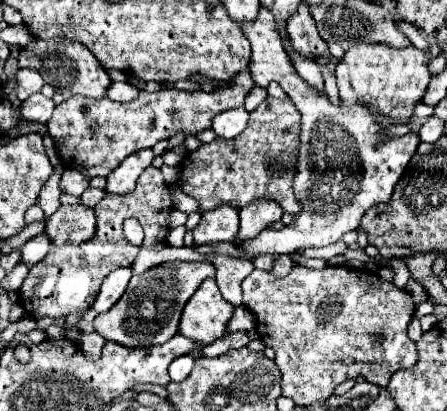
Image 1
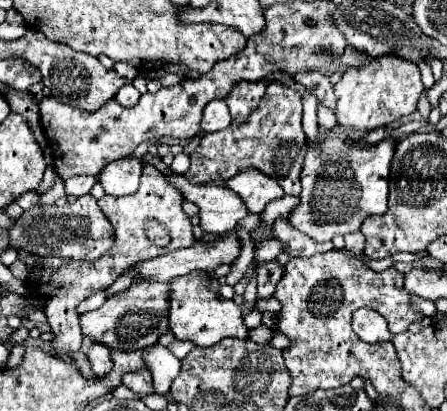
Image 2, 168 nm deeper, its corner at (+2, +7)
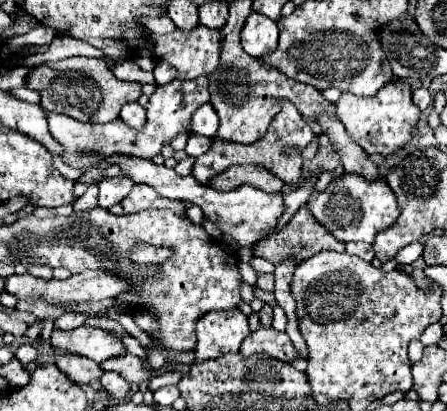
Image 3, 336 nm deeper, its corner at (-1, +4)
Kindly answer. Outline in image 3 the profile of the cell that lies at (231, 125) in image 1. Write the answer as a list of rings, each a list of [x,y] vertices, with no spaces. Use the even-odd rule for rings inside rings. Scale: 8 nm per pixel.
[[[203,104],[201,108],[197,108],[197,112],[193,112],[189,132],[213,138],[217,134],[217,126],[219,126],[217,114],[213,112],[213,108],[209,108],[209,104]]]

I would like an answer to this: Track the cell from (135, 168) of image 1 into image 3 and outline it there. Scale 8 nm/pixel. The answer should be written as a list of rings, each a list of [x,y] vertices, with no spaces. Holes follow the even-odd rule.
[[[115,176],[115,178],[105,178],[99,182],[99,206],[101,208],[111,208],[113,204],[121,202],[131,188],[135,186],[133,180],[127,176]]]

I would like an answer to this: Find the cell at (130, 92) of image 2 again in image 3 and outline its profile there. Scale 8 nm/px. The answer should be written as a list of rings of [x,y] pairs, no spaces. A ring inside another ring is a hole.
[[[129,102],[121,110],[121,120],[133,130],[141,130],[145,126],[145,110],[137,102]]]

